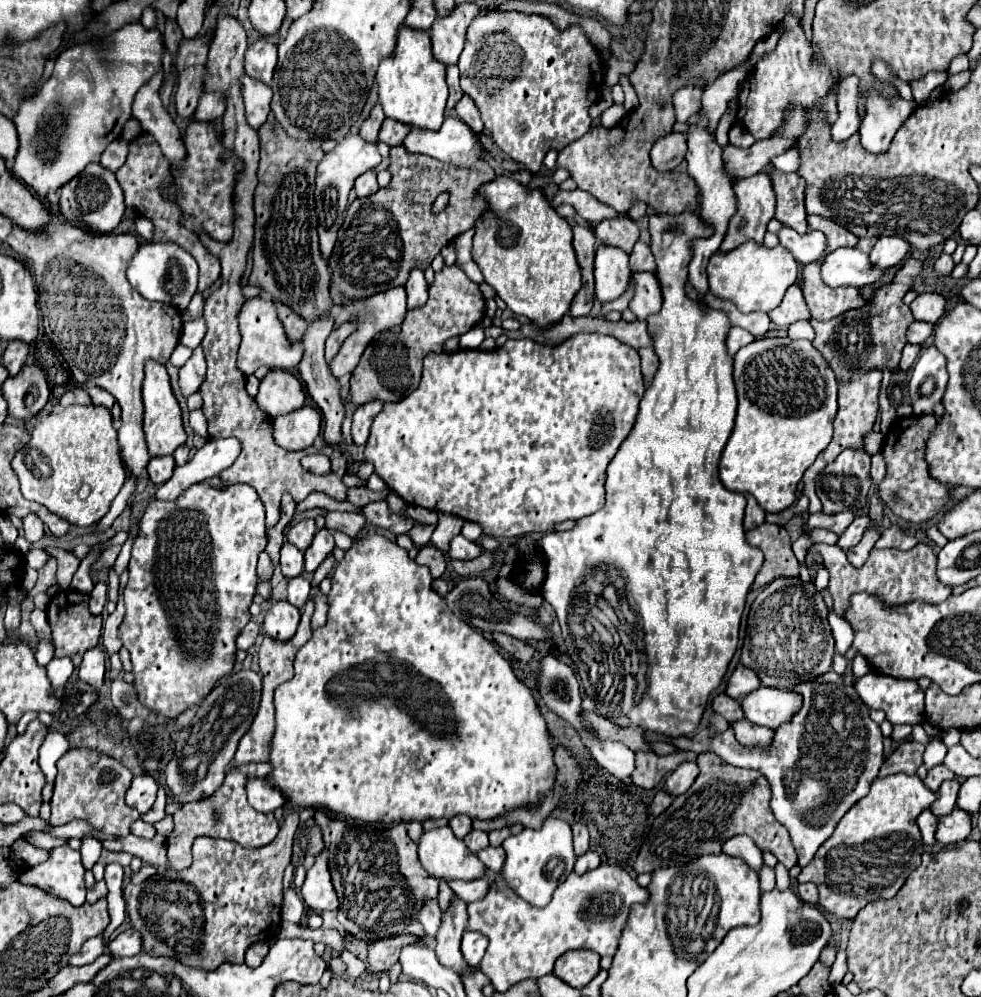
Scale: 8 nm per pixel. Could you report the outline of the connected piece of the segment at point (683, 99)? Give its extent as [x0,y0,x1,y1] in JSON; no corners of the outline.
[672,86,702,122]

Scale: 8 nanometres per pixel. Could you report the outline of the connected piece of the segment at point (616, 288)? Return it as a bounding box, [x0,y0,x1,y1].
[594,244,632,302]

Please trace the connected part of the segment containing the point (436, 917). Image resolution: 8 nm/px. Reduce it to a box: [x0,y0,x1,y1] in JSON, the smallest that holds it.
[418,898,442,938]

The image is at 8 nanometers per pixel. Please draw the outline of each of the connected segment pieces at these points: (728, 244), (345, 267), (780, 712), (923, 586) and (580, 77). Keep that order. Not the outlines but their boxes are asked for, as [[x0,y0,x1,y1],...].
[[718,172,774,252],[328,146,496,306],[740,686,802,730],[806,544,952,614],[458,10,603,174]]

